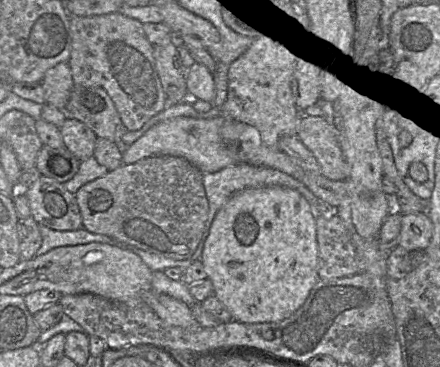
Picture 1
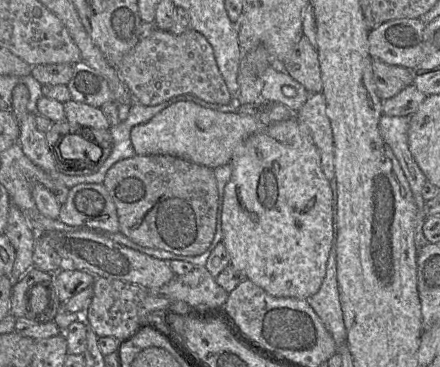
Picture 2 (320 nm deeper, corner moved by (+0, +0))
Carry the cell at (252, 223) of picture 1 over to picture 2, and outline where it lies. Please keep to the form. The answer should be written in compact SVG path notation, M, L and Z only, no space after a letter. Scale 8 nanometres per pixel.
M295 116L290 119L265 126L260 131L247 137L238 145L234 151L230 164L232 174L224 187L222 209L222 242L229 254L230 265L244 273L248 280L252 281L255 285L259 286L274 297L288 297L306 300L316 294L326 276L327 262L332 246L333 192L330 187L330 182L322 170L319 151L314 144L308 129L305 125L300 124Z

